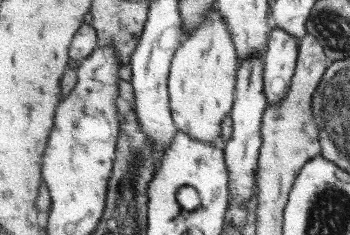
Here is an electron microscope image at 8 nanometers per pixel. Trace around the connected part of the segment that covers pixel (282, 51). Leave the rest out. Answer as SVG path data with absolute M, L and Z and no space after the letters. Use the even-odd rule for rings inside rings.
M274 25L265 55L265 93L268 105L281 103L289 91L299 61L301 39Z

